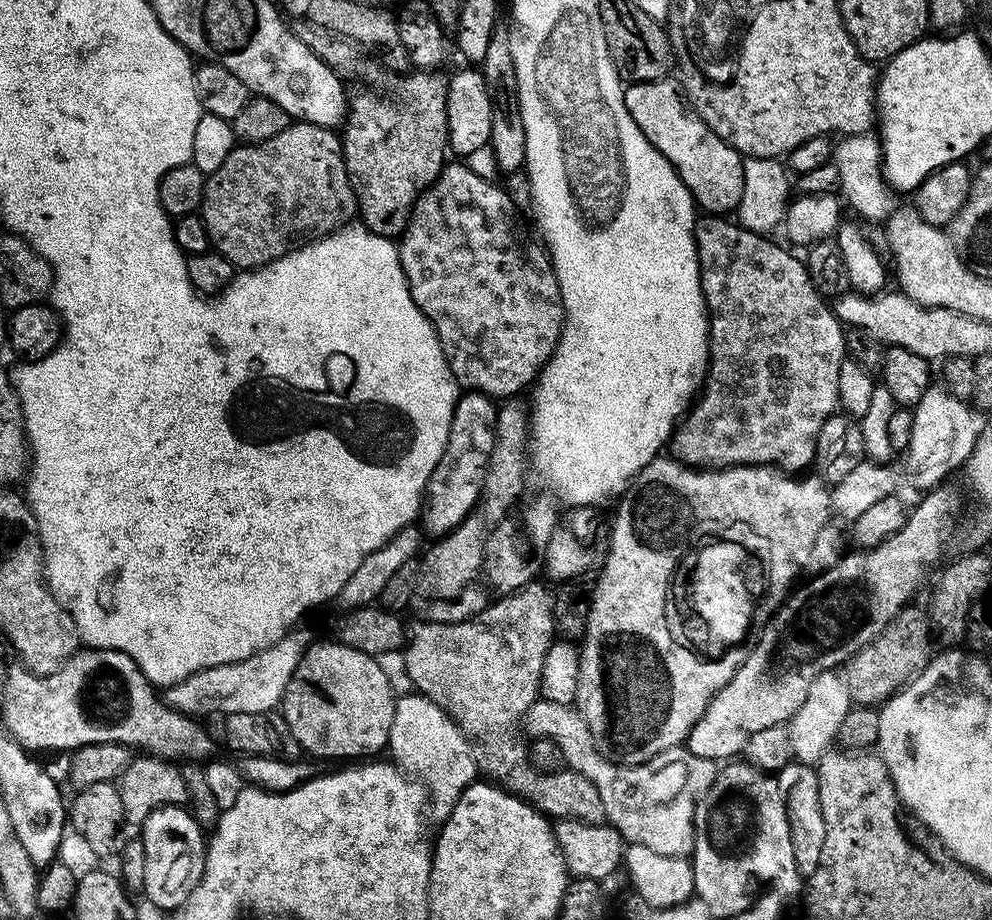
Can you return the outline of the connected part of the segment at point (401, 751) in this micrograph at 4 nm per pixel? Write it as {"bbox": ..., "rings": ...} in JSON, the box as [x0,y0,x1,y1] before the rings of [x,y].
{"bbox":[387,694,477,822],"rings":[[[427,694],[416,695],[420,696],[401,695],[397,699],[387,751],[392,752],[391,759],[409,777],[424,785],[431,815],[433,812],[437,821],[442,822],[450,814],[450,810],[454,810],[460,795],[477,783],[476,759],[455,720],[436,705],[433,697]]]}

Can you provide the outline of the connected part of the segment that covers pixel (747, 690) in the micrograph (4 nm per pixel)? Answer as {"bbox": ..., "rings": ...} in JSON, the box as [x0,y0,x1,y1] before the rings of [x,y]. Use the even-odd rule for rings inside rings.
{"bbox":[686,482,960,762],"rings":[[[945,482],[931,489],[924,497],[925,500],[917,508],[911,509],[908,521],[898,534],[891,536],[877,548],[849,551],[827,574],[819,575],[822,577],[814,581],[805,592],[797,591],[784,607],[776,611],[763,632],[759,633],[756,645],[742,662],[734,678],[730,678],[724,689],[712,697],[702,718],[689,732],[686,748],[691,755],[705,762],[728,762],[743,753],[746,742],[750,742],[750,738],[754,738],[758,730],[773,728],[775,724],[787,725],[798,706],[806,702],[810,682],[814,682],[818,674],[847,665],[855,652],[878,638],[878,634],[886,630],[888,623],[903,608],[909,607],[911,600],[908,599],[923,586],[932,567],[943,558],[944,547],[952,540],[956,515],[960,512],[960,492],[952,482]]]}

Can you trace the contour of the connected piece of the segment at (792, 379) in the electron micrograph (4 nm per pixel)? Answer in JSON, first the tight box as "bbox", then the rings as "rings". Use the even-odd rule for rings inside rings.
{"bbox":[670,220,846,474],"rings":[[[704,220],[696,226],[696,248],[700,251],[700,281],[704,286],[704,301],[710,313],[708,333],[708,374],[698,399],[684,413],[677,423],[670,441],[670,452],[675,459],[689,468],[719,470],[722,468],[743,468],[745,466],[771,466],[789,474],[800,474],[813,467],[816,458],[816,443],[822,426],[837,411],[840,403],[838,394],[838,370],[846,359],[844,352],[845,325],[841,324],[835,311],[830,307],[819,288],[812,283],[812,273],[805,261],[780,244],[775,244],[767,235],[751,232],[731,220]]]}

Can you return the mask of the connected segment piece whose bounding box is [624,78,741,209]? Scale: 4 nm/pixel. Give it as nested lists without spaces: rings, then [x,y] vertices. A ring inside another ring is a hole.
[[[671,79],[653,80],[651,82],[632,82],[624,89],[624,101],[626,102],[626,110],[630,110],[630,114],[634,118],[634,122],[638,122],[638,126],[642,130],[642,134],[646,134],[648,141],[659,150],[669,162],[676,167],[676,172],[686,182],[691,181],[693,176],[696,181],[691,181],[693,197],[701,209],[704,208],[720,208],[723,204],[733,203],[734,197],[741,191],[741,181],[724,180],[731,174],[732,160],[729,155],[730,149],[723,140],[717,138],[706,126],[706,122],[701,116],[696,115],[695,111],[686,103],[685,97],[682,95],[681,89],[671,84]]]

